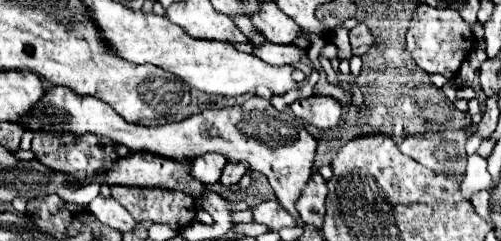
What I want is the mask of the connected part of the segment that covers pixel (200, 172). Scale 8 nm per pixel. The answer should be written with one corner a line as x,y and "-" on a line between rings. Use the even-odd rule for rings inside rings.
203,154
191,162
191,176
205,186
219,182
219,174
227,160
221,154

